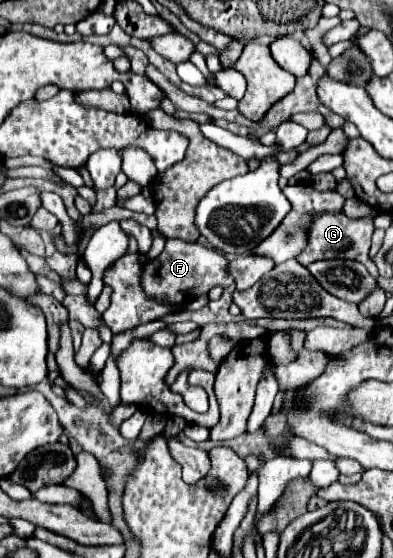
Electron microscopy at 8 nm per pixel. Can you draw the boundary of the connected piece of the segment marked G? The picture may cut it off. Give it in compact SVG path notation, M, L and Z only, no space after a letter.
M343 211L341 213L319 213L313 215L311 225L309 225L309 235L307 235L307 247L295 257L301 265L309 265L319 259L353 259L359 261L371 271L371 275L377 279L377 267L369 257L369 245L371 245L371 235L373 235L373 217L359 217L351 219Z

